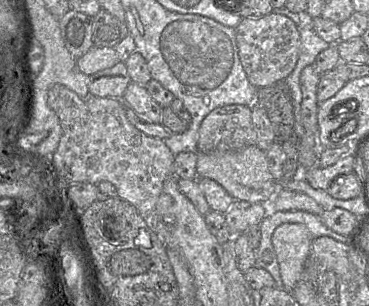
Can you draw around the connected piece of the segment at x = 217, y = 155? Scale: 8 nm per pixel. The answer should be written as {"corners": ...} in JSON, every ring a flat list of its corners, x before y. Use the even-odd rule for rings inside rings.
{"corners":[[257,145,238,151,198,153,196,170,198,177,215,180,234,200,268,204,279,189,279,183,269,171,266,151]]}

